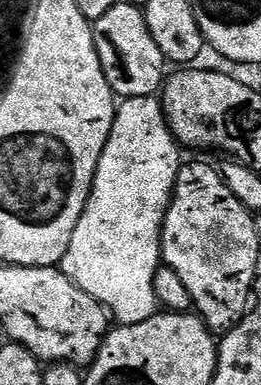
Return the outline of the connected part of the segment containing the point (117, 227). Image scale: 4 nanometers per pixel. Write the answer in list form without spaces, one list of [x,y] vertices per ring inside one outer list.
[[[137,96],[124,98],[118,103],[105,152],[101,152],[101,160],[97,164],[91,195],[85,204],[85,212],[81,212],[81,220],[77,220],[77,228],[73,228],[73,240],[69,240],[61,269],[69,280],[73,280],[73,284],[100,302],[120,326],[141,324],[160,309],[153,280],[161,265],[163,221],[179,175],[179,153],[181,147],[171,134],[162,101],[158,97]]]

